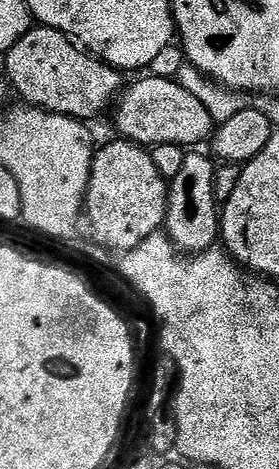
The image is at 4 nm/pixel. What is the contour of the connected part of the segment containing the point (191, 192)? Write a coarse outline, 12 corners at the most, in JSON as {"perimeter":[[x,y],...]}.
{"perimeter":[[209,156],[169,178],[164,233],[186,255],[220,237]]}

